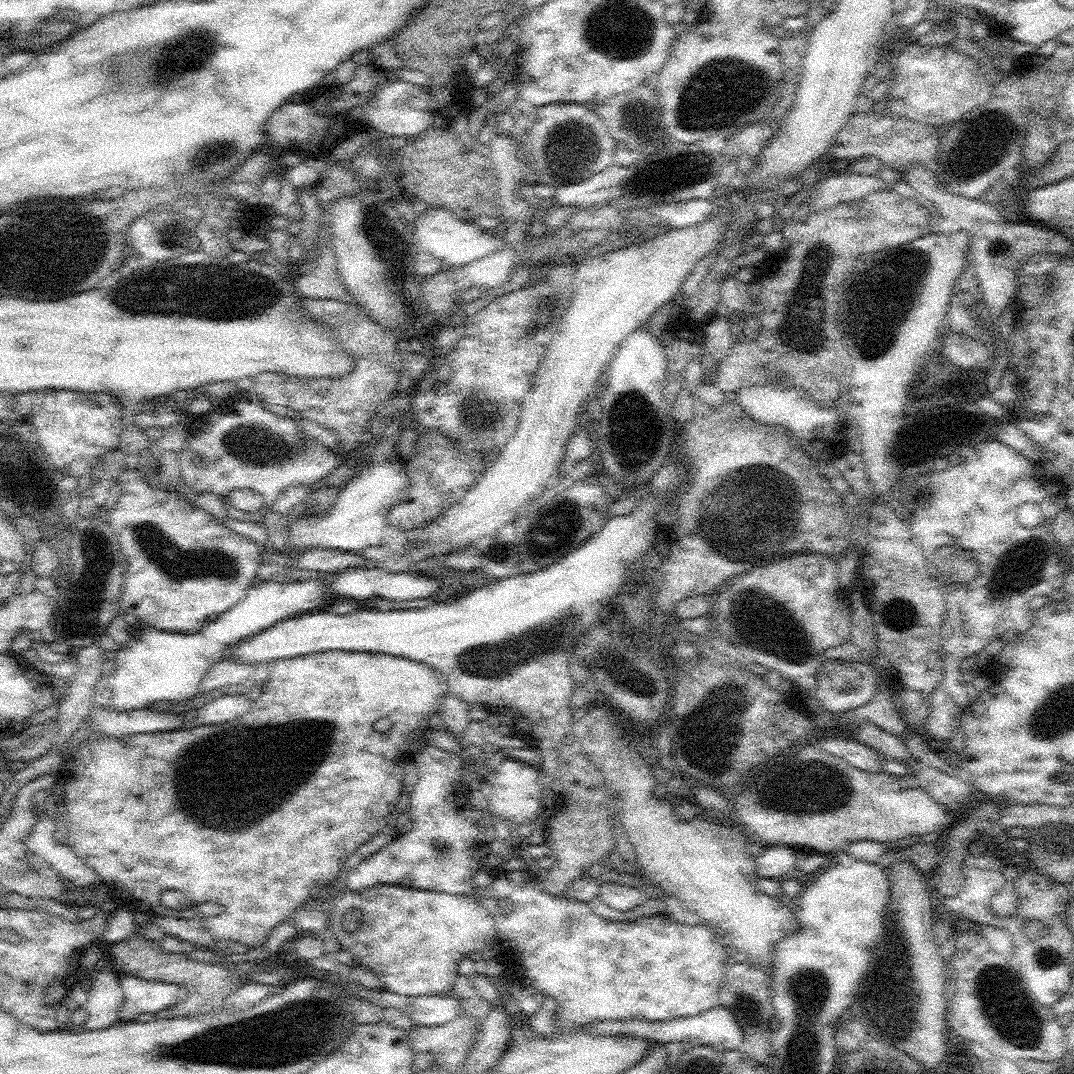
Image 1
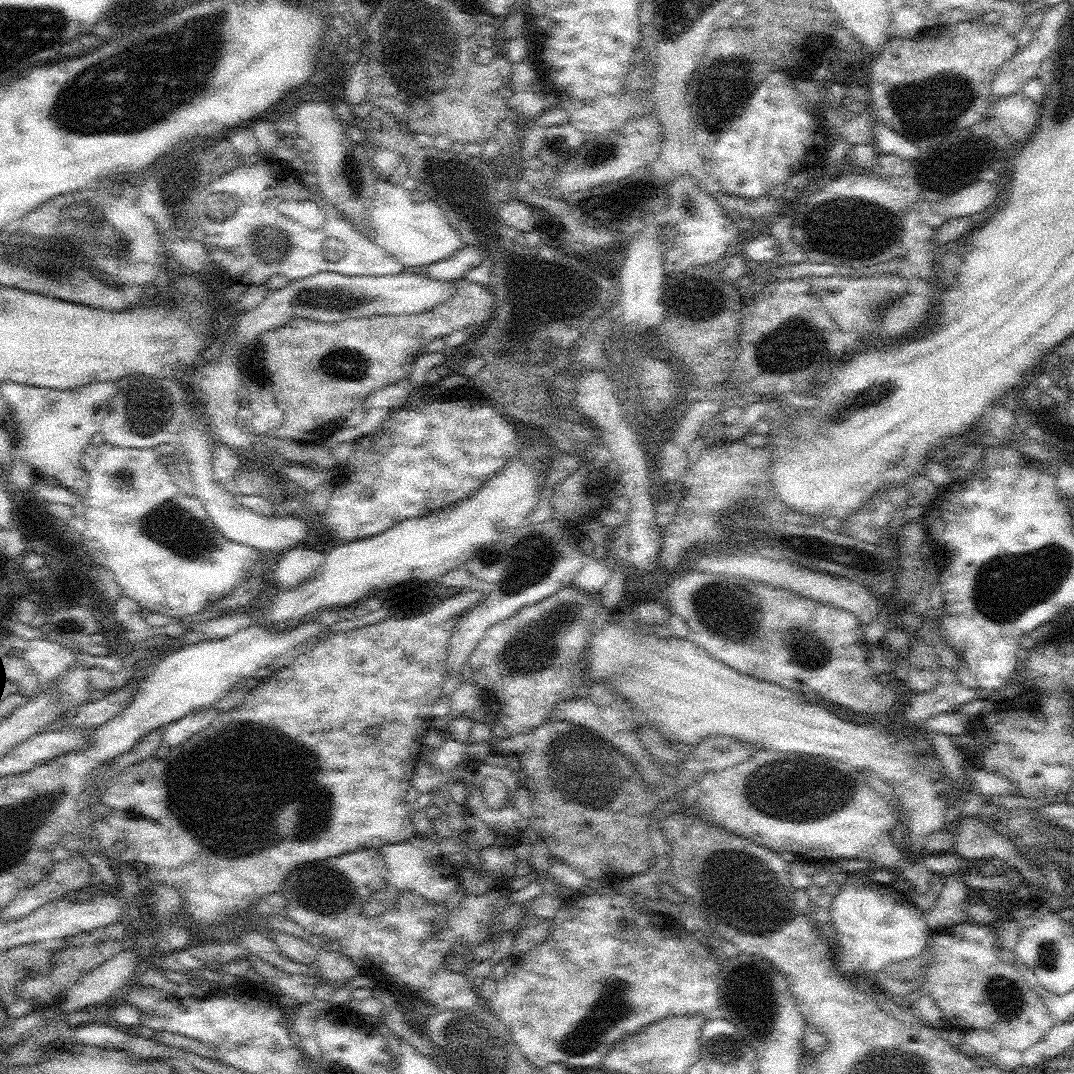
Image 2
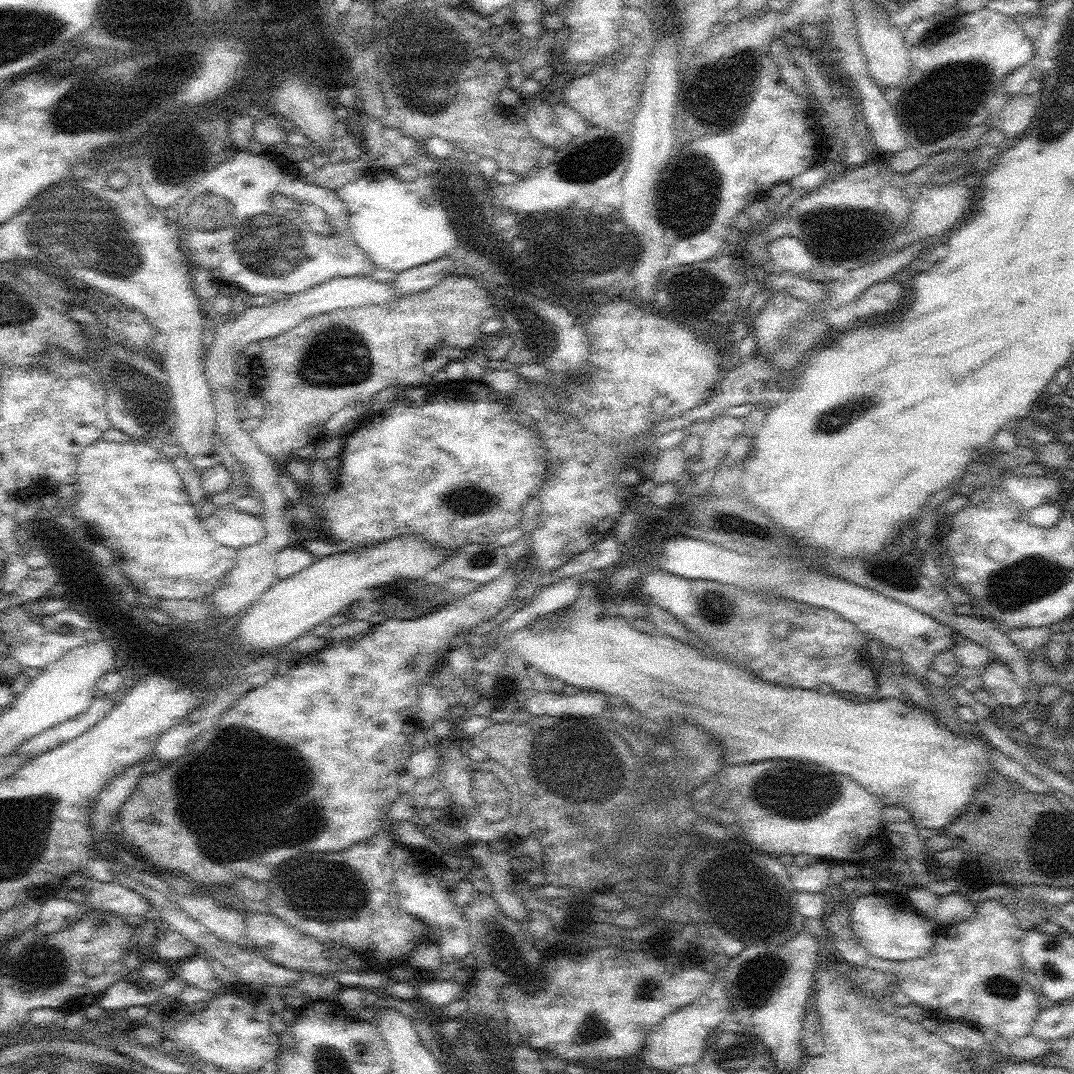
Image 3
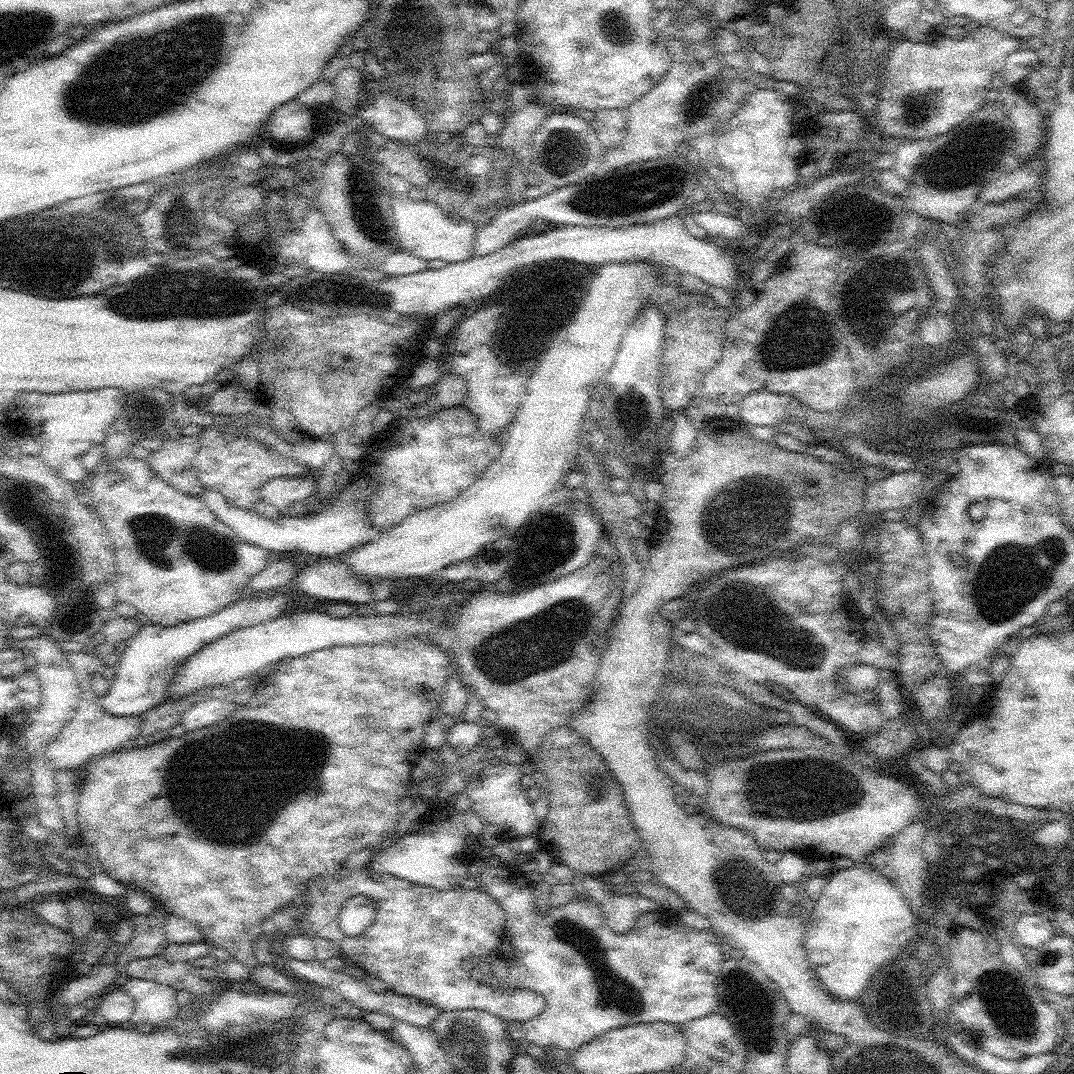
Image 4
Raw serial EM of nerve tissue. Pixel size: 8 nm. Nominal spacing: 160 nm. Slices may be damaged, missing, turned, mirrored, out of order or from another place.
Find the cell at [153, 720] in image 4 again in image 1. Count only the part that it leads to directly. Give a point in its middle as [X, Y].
[226, 673]

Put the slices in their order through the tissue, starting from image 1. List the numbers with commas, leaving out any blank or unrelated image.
1, 4, 2, 3

